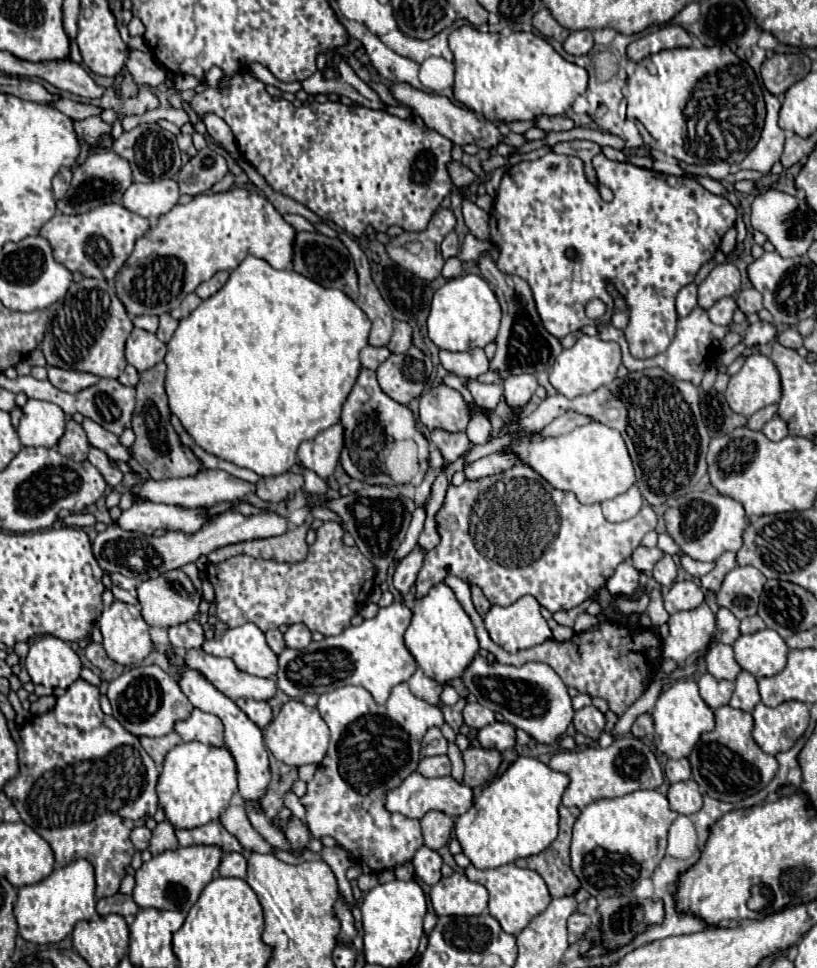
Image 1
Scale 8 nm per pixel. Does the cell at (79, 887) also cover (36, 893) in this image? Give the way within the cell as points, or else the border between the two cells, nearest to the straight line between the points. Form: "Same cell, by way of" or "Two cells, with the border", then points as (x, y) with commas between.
Same cell, by way of (58, 893)

